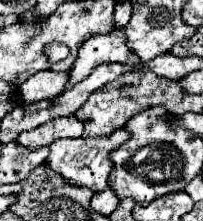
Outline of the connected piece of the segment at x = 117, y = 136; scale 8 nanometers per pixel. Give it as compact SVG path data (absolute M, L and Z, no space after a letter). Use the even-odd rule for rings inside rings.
M117 130L115 134L107 136L107 138L61 138L59 142L53 142L49 146L49 158L47 164L51 166L51 170L55 170L57 174L61 174L65 178L67 184L71 186L85 186L93 192L103 192L107 190L107 178L111 172L111 160L109 154L119 148L127 138L131 138L125 130Z

